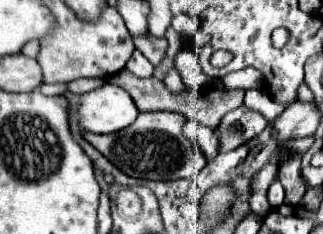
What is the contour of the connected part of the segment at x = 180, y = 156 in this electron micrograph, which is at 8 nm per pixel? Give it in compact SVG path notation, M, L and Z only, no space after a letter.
M140 113L130 127L118 133L96 135L84 131L84 137L110 163L114 163L122 173L130 177L152 181L182 179L182 177L194 177L206 165L206 159L200 153L200 149L184 137L182 133L184 123L186 119L180 113Z

